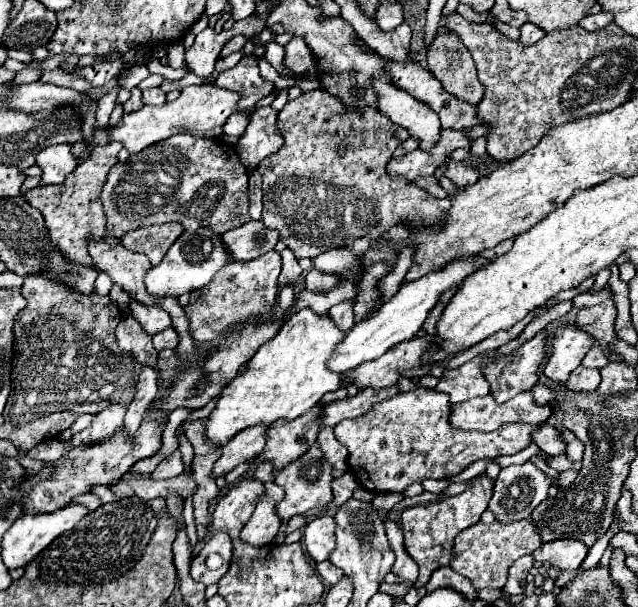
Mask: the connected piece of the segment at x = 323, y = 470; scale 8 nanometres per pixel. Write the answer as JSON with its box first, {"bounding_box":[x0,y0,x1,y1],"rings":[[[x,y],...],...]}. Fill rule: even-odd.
{"bounding_box":[275,446,333,520],"rings":[[[313,446],[307,454],[303,454],[295,462],[291,462],[287,468],[277,470],[275,482],[285,490],[285,498],[277,506],[277,514],[279,514],[281,520],[289,520],[291,516],[303,514],[311,508],[323,508],[333,500],[331,466],[329,466],[329,462],[325,462],[323,452],[319,450],[319,446]]]}

